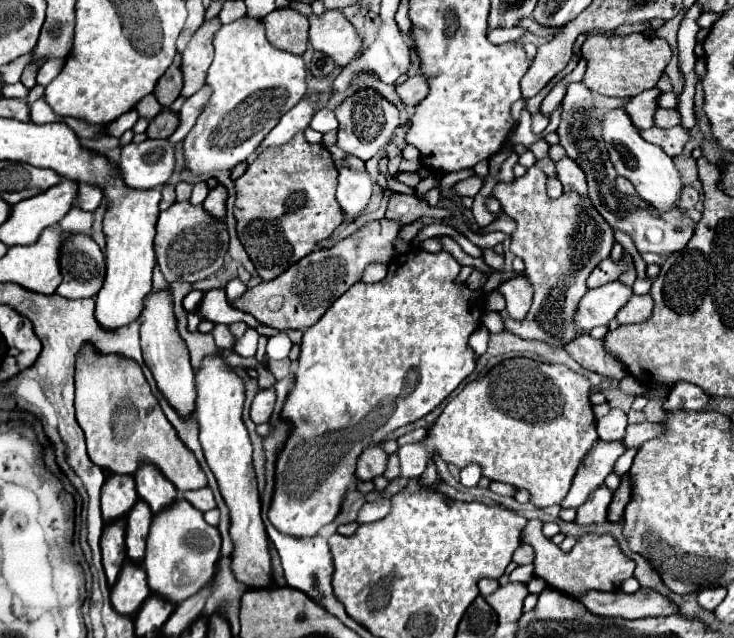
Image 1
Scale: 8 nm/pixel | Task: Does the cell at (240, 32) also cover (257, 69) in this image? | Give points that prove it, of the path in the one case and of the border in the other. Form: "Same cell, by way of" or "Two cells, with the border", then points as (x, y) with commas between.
Same cell, by way of (251, 51)

